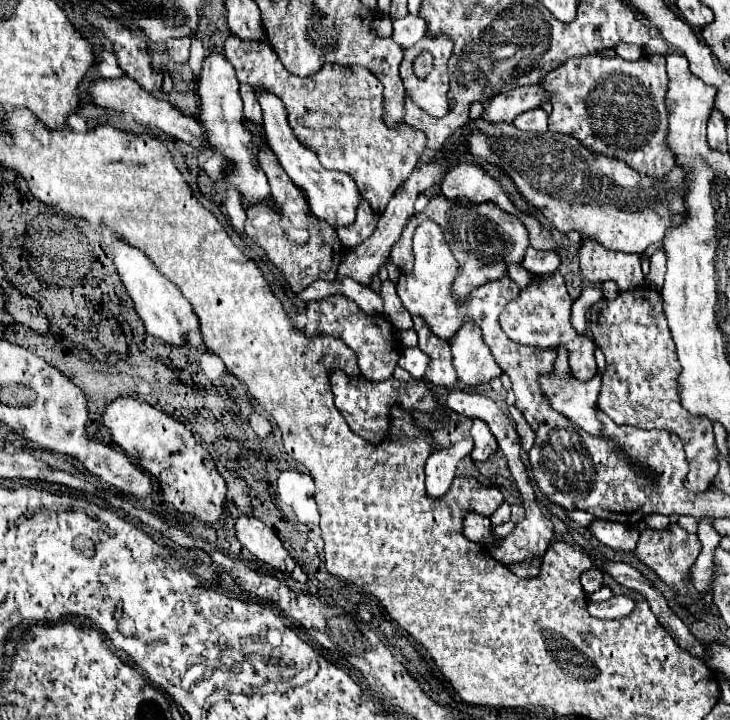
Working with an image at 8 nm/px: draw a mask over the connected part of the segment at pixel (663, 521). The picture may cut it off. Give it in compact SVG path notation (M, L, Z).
M647 514L647 518L643 520L649 528L655 528L655 530L665 530L669 526L669 516L663 516L663 514Z

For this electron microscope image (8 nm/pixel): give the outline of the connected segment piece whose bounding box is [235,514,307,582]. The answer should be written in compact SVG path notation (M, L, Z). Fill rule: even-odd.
M241 514L235 520L235 536L243 544L243 548L247 548L265 564L285 572L297 582L307 582L307 576L301 570L301 566L289 558L289 552L283 548L281 540L261 520Z

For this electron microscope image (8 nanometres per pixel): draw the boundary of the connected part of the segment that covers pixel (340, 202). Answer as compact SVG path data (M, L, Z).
M255 90L255 96L263 110L263 130L267 134L267 142L271 142L271 150L275 150L275 156L279 158L279 164L283 166L287 176L307 196L311 212L333 228L353 224L355 210L361 202L361 194L355 186L355 180L341 170L323 168L317 154L309 148L305 148L303 144L299 144L299 140L295 138L295 134L287 122L287 110L285 110L283 102L279 102L279 98L275 98L275 94L271 94L269 90Z

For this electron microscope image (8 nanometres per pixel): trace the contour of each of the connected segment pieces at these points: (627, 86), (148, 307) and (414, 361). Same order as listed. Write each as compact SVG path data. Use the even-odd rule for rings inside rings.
M587 54L569 58L539 84L549 92L553 106L549 114L551 132L569 134L589 150L619 158L653 178L663 178L675 166L675 156L667 150L665 56L643 56L637 62L627 62Z
M113 236L111 248L113 248L113 258L119 270L119 276L149 336L159 338L171 346L181 346L187 340L189 332L199 332L199 318L191 310L191 304L187 302L187 298L183 298L177 286L171 284L159 270L155 270L155 266L147 260L145 254L141 254L137 248L129 246L127 242L121 242L119 236Z
M403 348L399 356L399 366L405 368L413 378L423 378L429 358L419 348Z

